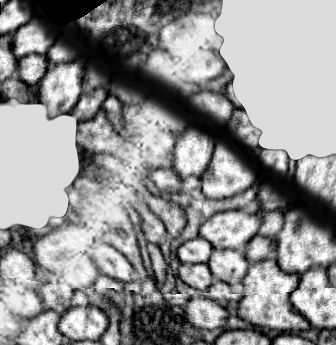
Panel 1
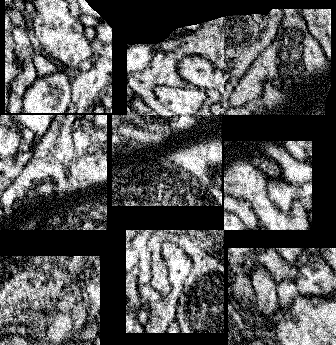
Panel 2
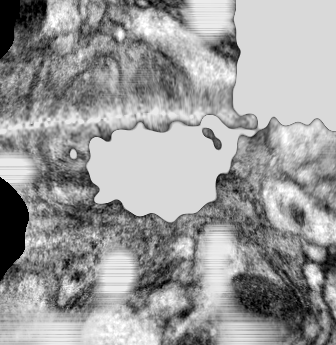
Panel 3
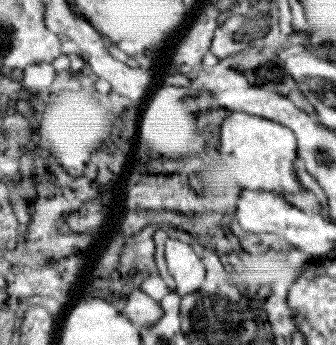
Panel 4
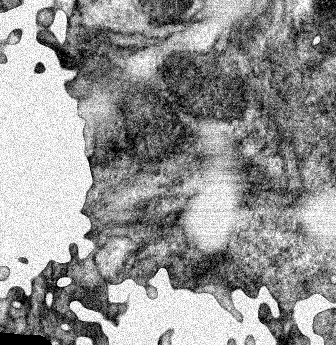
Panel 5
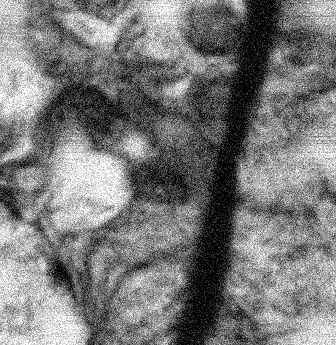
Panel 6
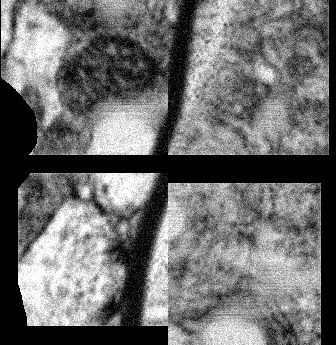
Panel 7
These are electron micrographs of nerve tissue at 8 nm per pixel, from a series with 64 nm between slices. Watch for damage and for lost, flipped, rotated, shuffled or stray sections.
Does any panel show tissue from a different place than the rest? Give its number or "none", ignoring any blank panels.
1

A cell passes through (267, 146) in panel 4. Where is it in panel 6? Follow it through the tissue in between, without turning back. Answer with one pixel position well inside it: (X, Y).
(94, 189)

